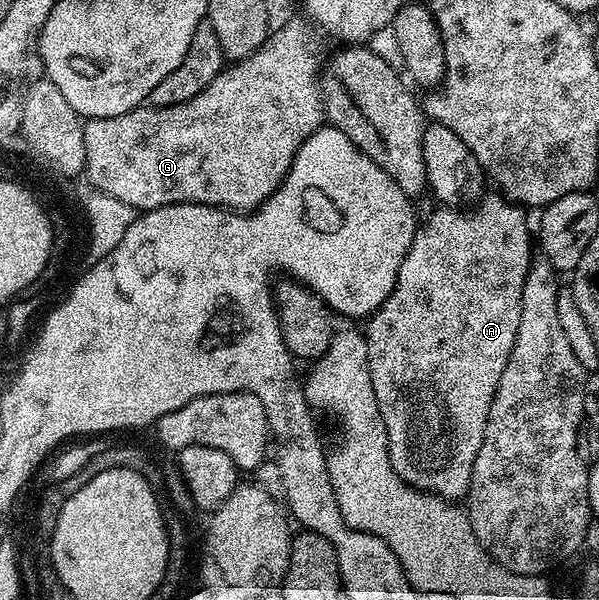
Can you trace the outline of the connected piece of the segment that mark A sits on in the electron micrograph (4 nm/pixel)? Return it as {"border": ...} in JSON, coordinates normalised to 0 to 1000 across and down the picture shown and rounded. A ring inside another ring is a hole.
{"border":[[[833,320],[810,322],[800,337],[781,348],[728,347],[710,370],[706,365],[694,392],[688,395],[684,413],[664,447],[664,467],[651,493],[644,493],[641,505],[613,532],[618,640],[624,640],[624,660],[631,660],[631,680],[644,707],[651,773],[673,803],[706,817],[710,823],[730,823],[735,830],[768,833],[780,825],[785,813],[785,793],[791,787],[798,747],[805,747],[805,727],[811,720],[818,673],[825,667],[825,653],[831,653],[838,620],[845,620],[845,600],[851,600],[851,587],[865,560],[865,533],[871,527],[871,477],[878,473],[881,450],[891,435],[891,383],[890,378],[888,383],[881,378],[881,363],[875,357],[880,355],[870,345],[848,335]]]}

